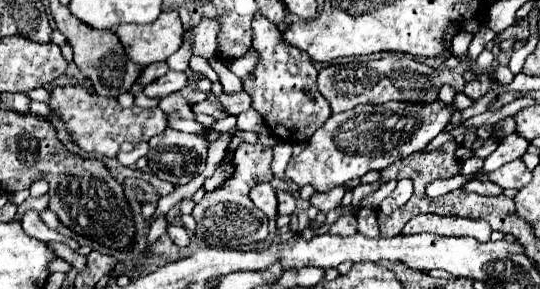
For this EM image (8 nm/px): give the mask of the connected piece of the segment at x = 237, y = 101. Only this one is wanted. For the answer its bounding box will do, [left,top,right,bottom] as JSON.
[219,90,251,116]

